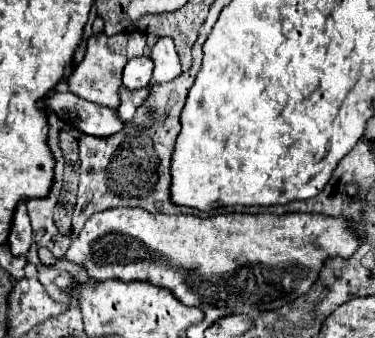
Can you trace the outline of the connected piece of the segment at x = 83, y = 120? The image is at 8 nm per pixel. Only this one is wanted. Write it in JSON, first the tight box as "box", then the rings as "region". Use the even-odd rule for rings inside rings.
{"box":[46,92,124,138],"region":[[[56,92],[52,98],[46,100],[46,106],[50,106],[50,110],[54,110],[66,124],[78,128],[88,136],[106,138],[124,128],[124,122],[118,118],[118,112],[114,108],[86,102],[70,92]]]}

